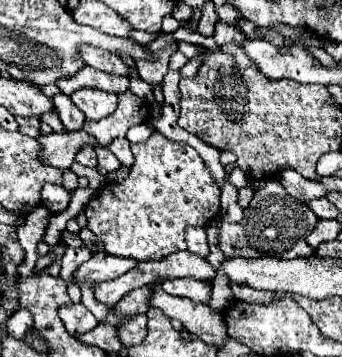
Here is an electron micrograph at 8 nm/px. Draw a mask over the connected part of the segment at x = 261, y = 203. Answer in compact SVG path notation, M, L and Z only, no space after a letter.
M272 178L266 182L264 188L254 192L254 198L248 204L248 208L244 208L244 218L240 222L220 224L220 250L224 252L226 258L270 256L290 260L298 256L310 256L312 248L306 244L306 236L308 230L316 226L316 222L318 222L316 214L312 214L312 210L306 204L294 200L282 188L282 184L276 178Z

